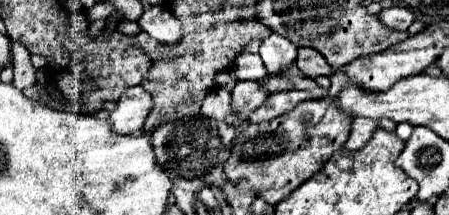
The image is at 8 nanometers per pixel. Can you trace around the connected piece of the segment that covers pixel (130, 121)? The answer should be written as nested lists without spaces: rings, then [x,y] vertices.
[[[142,86],[128,88],[116,108],[110,112],[110,124],[116,134],[140,134],[146,116],[152,110],[152,98]]]

